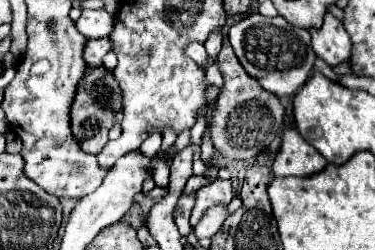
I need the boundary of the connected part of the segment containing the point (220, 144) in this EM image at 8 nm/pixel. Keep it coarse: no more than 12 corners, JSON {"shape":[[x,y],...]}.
{"shape":[[217,54],[223,88],[209,138],[227,160],[253,160],[279,134],[285,108]]}

